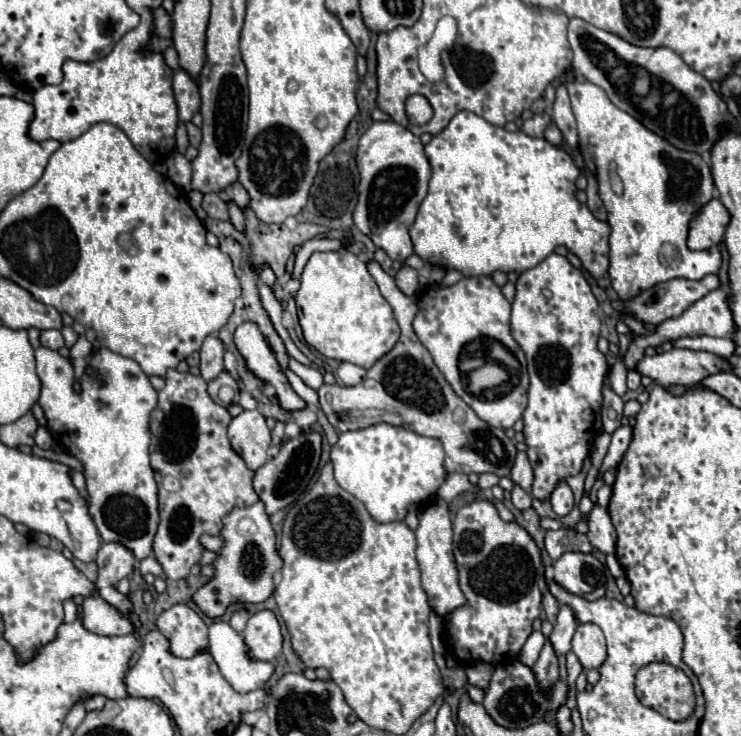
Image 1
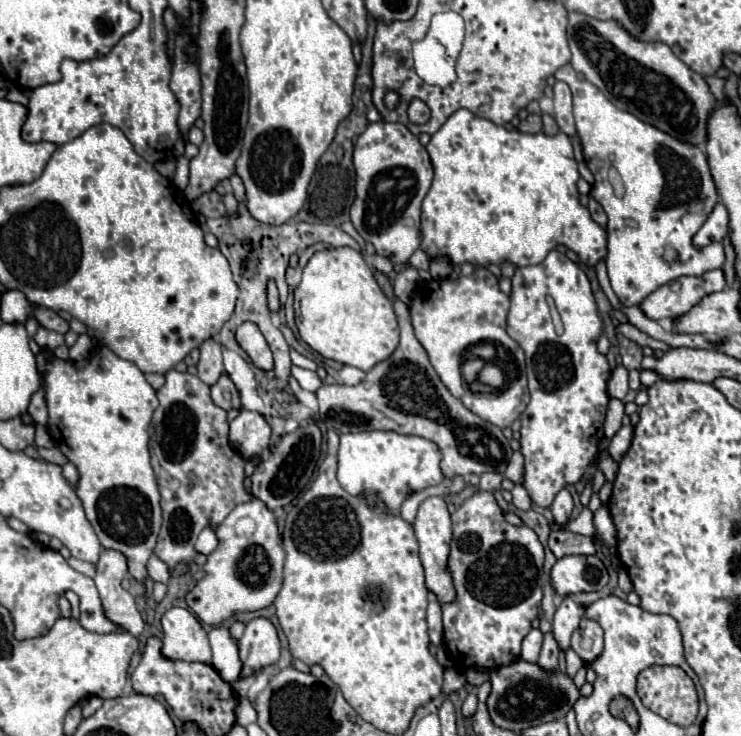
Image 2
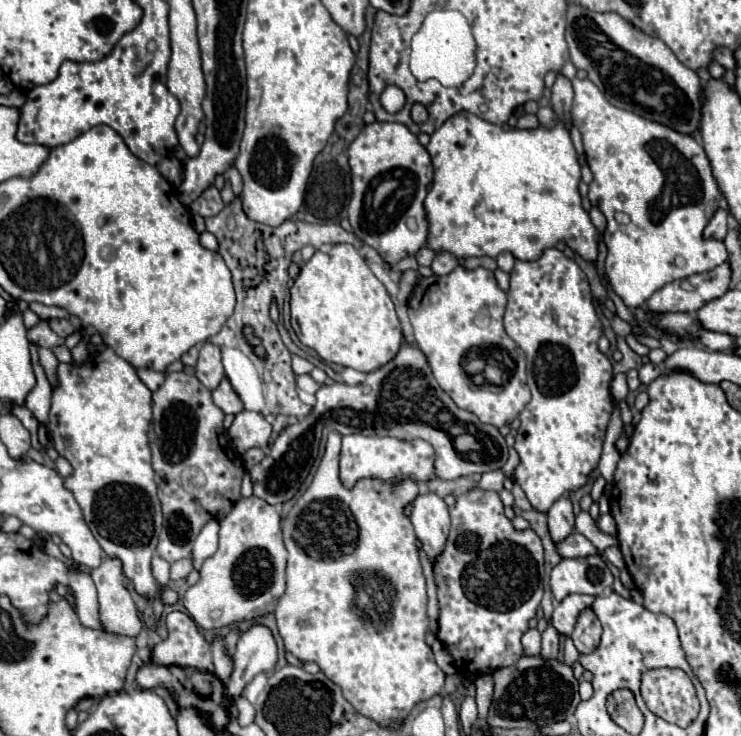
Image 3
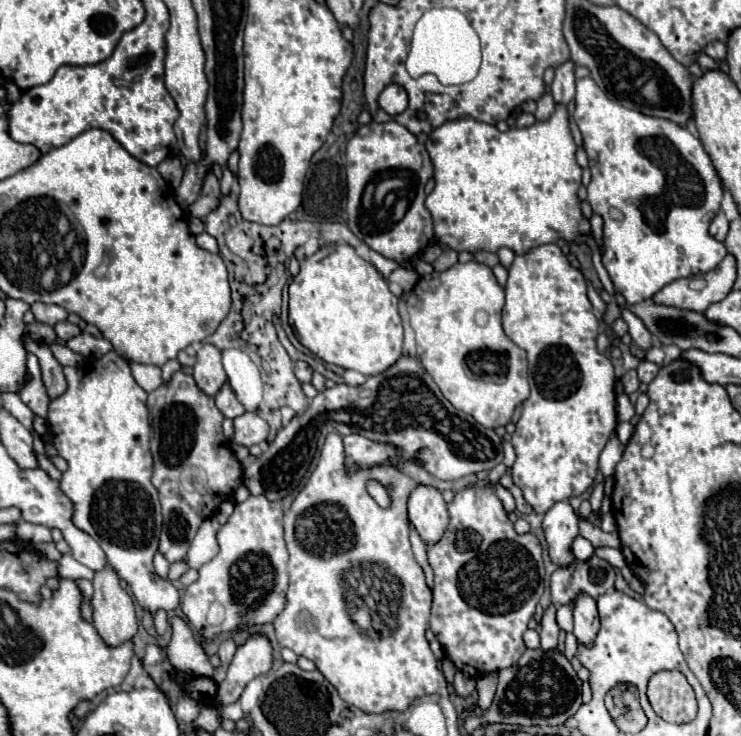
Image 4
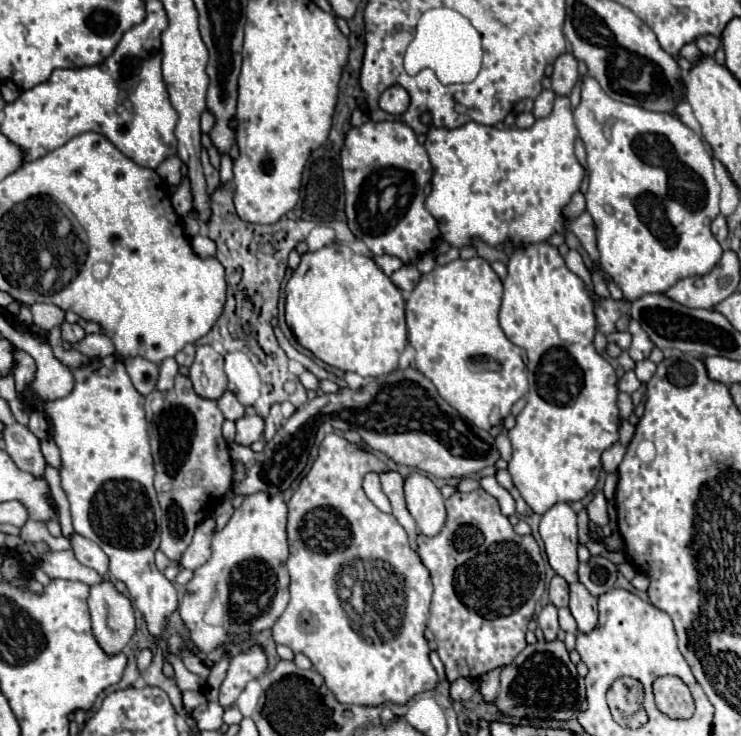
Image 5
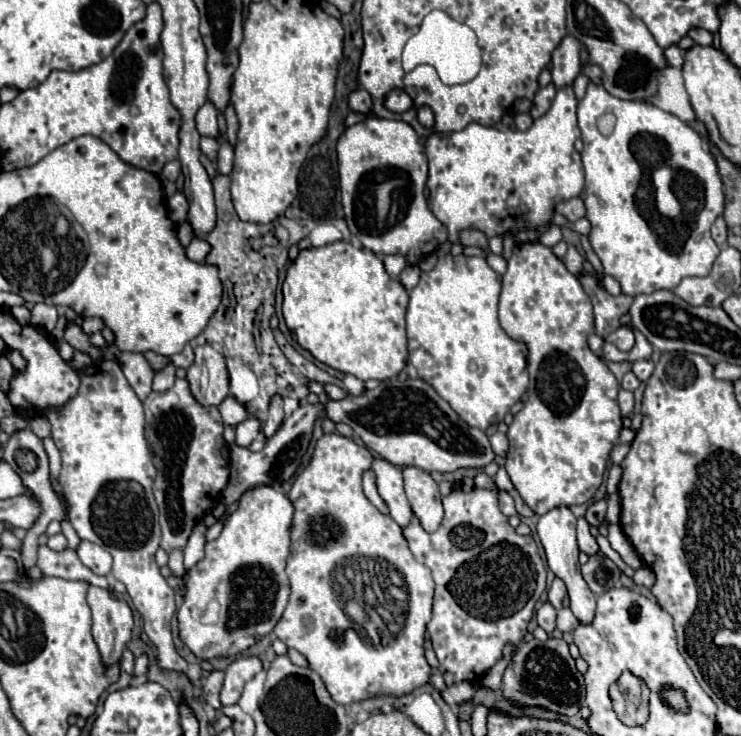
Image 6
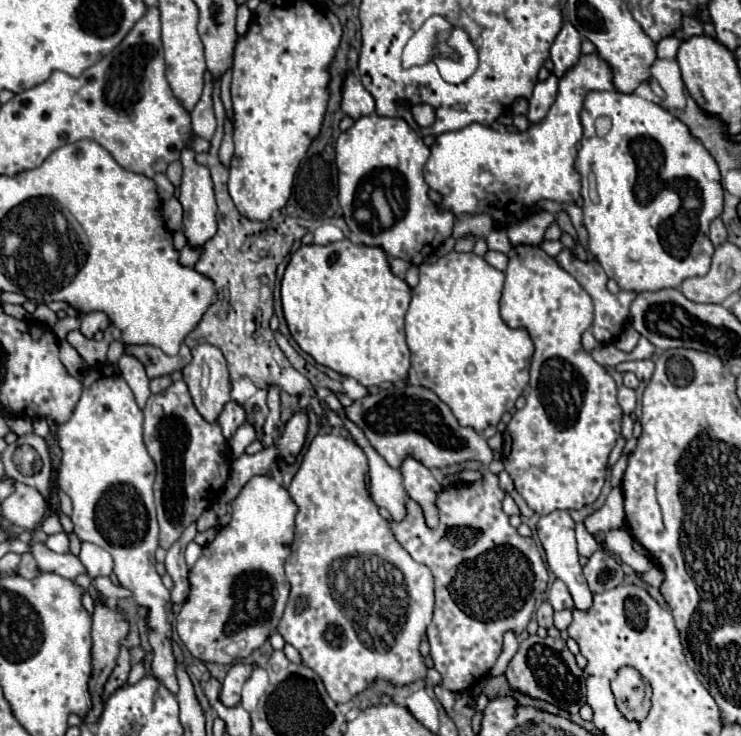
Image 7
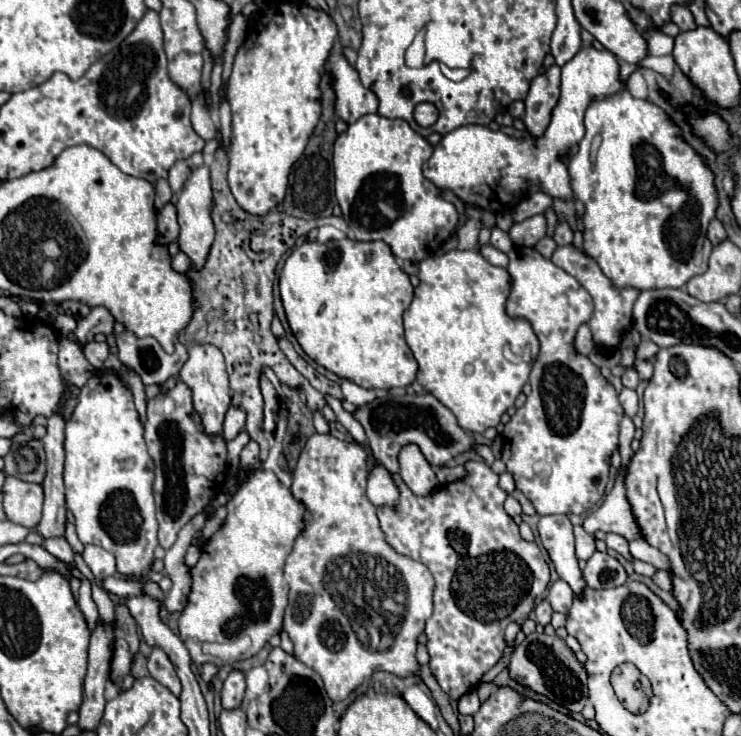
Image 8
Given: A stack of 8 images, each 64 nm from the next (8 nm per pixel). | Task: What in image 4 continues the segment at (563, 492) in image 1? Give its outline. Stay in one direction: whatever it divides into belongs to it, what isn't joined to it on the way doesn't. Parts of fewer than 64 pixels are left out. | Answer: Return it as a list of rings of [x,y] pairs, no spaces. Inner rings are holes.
[[[556,502],[544,514],[544,534],[550,548],[550,556],[558,566],[568,566],[574,556],[570,552],[572,540],[578,536],[578,516],[572,506],[564,502]]]

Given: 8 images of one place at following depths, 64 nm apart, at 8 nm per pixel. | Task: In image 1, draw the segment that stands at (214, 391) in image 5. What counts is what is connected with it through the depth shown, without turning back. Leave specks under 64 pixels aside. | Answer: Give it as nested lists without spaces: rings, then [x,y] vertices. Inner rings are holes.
[[[208,336],[200,348],[200,372],[206,382],[224,370],[224,344],[218,336]]]

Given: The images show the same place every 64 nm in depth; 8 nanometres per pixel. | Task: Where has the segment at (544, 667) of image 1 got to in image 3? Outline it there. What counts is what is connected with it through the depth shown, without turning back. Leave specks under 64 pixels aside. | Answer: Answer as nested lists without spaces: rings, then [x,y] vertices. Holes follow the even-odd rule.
[[[548,624],[548,628],[542,632],[542,652],[540,652],[540,656],[544,656],[546,660],[554,660],[558,656],[558,642],[560,642],[560,636],[558,636],[556,628],[552,624]]]

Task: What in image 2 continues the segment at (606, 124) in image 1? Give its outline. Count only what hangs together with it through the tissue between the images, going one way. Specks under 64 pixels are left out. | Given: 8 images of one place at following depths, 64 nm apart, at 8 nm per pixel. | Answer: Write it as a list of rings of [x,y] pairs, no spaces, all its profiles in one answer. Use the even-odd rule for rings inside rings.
[[[570,64],[562,66],[554,78],[570,86],[584,160],[594,174],[590,194],[608,214],[606,266],[612,290],[620,302],[624,306],[636,306],[650,292],[680,276],[702,276],[708,270],[722,268],[722,244],[712,242],[706,248],[692,246],[692,236],[704,224],[718,200],[702,150],[616,108],[592,82],[578,80]],[[610,166],[622,176],[626,188],[622,198],[614,196],[612,184],[608,182]]]

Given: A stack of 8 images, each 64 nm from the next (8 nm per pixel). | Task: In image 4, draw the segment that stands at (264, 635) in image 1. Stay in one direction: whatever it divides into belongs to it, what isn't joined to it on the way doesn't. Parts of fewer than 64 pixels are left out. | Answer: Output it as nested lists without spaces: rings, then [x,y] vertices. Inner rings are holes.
[[[264,634],[250,636],[238,646],[234,660],[228,666],[228,674],[218,688],[218,702],[222,706],[232,704],[240,698],[244,686],[272,668],[272,644]]]

